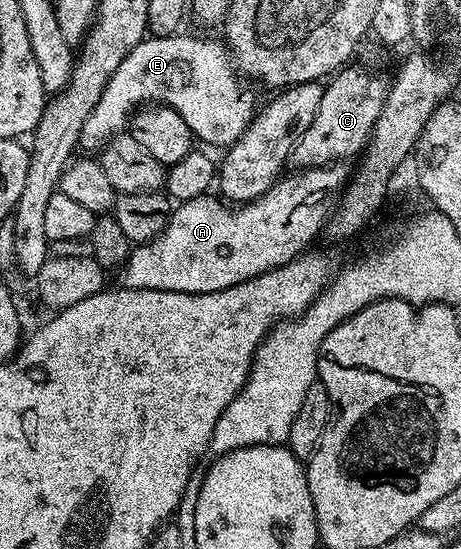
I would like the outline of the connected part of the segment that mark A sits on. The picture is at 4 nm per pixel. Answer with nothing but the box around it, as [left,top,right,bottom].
[118,161,350,293]

